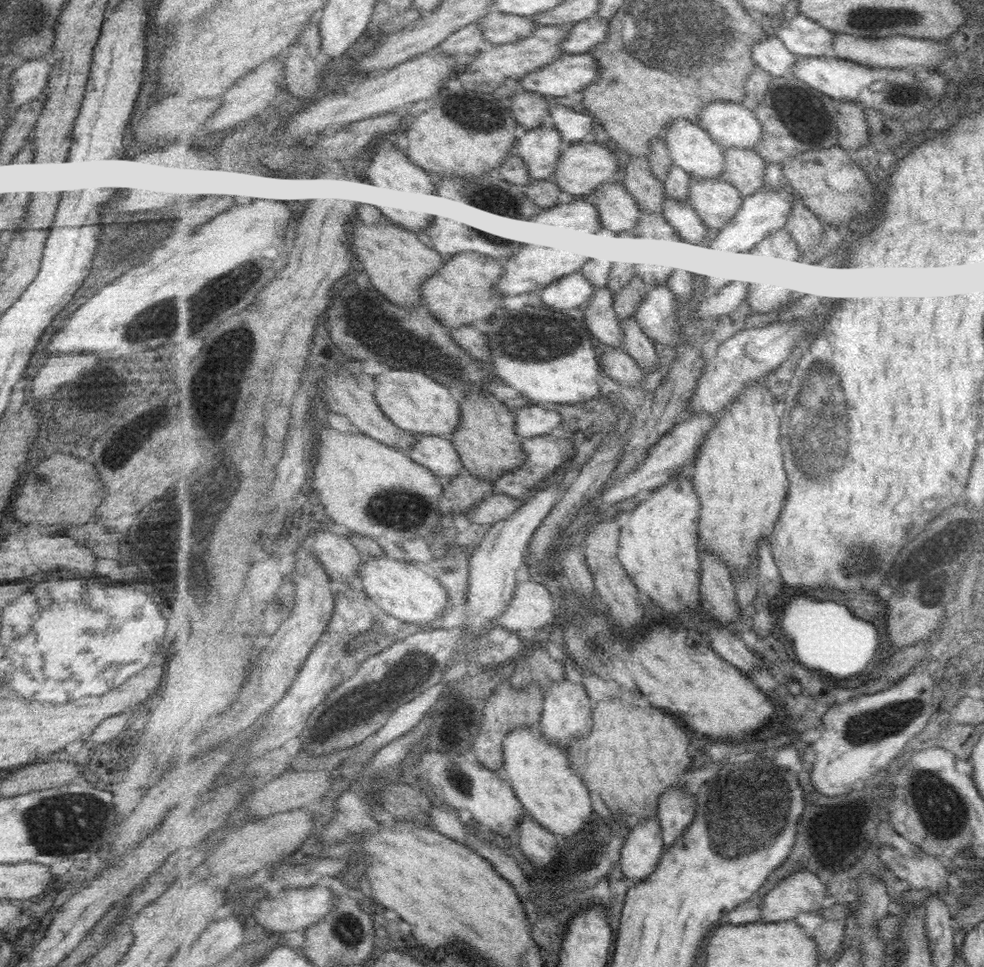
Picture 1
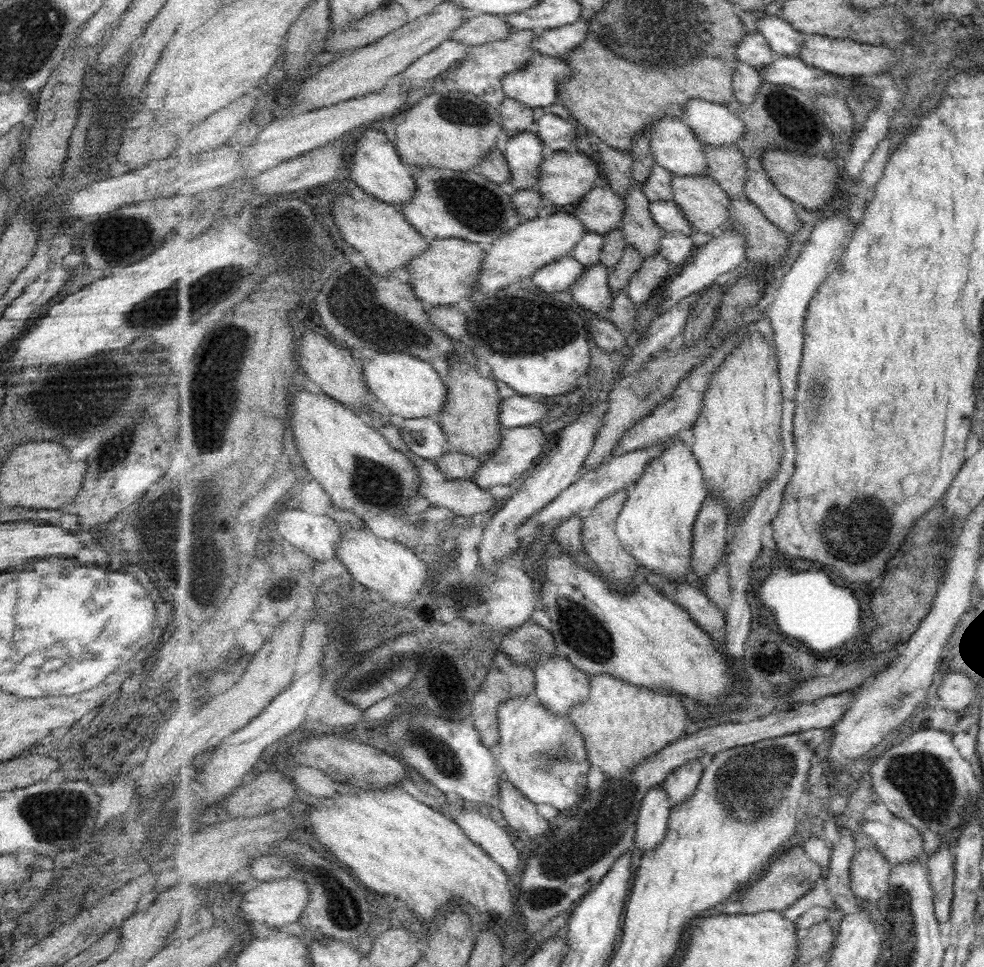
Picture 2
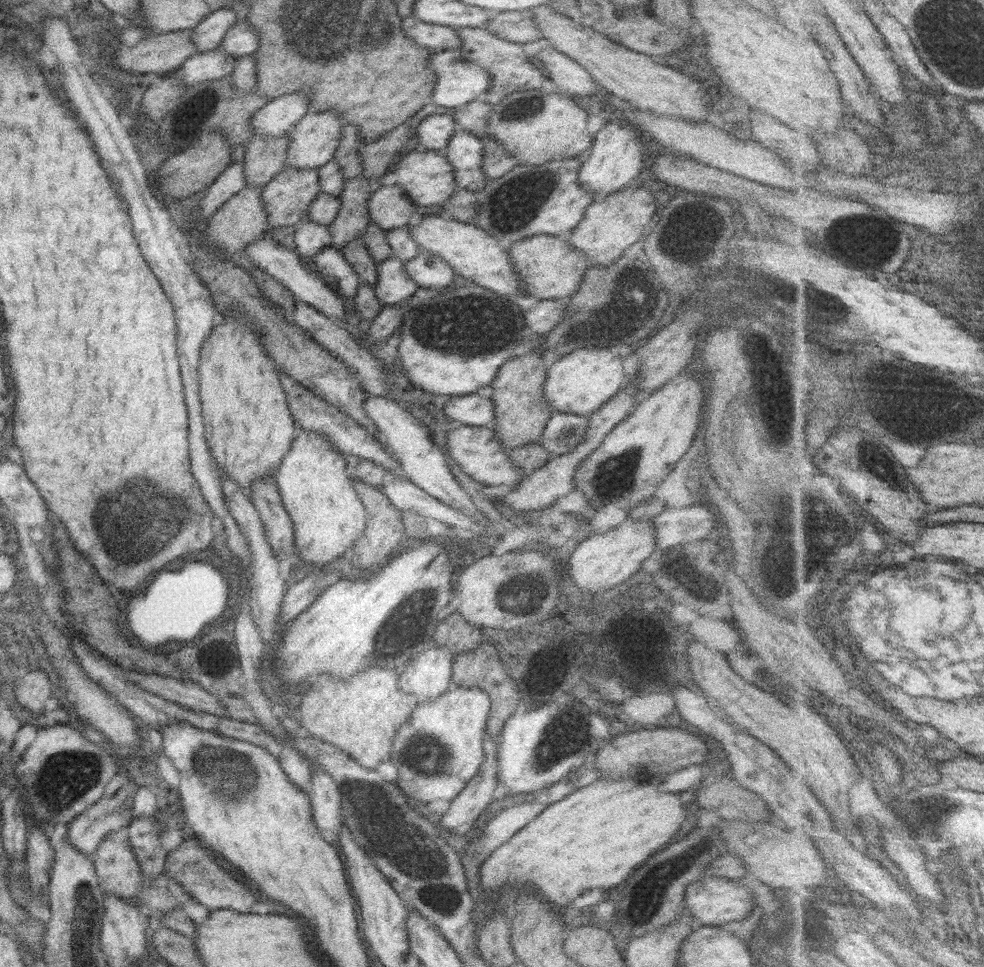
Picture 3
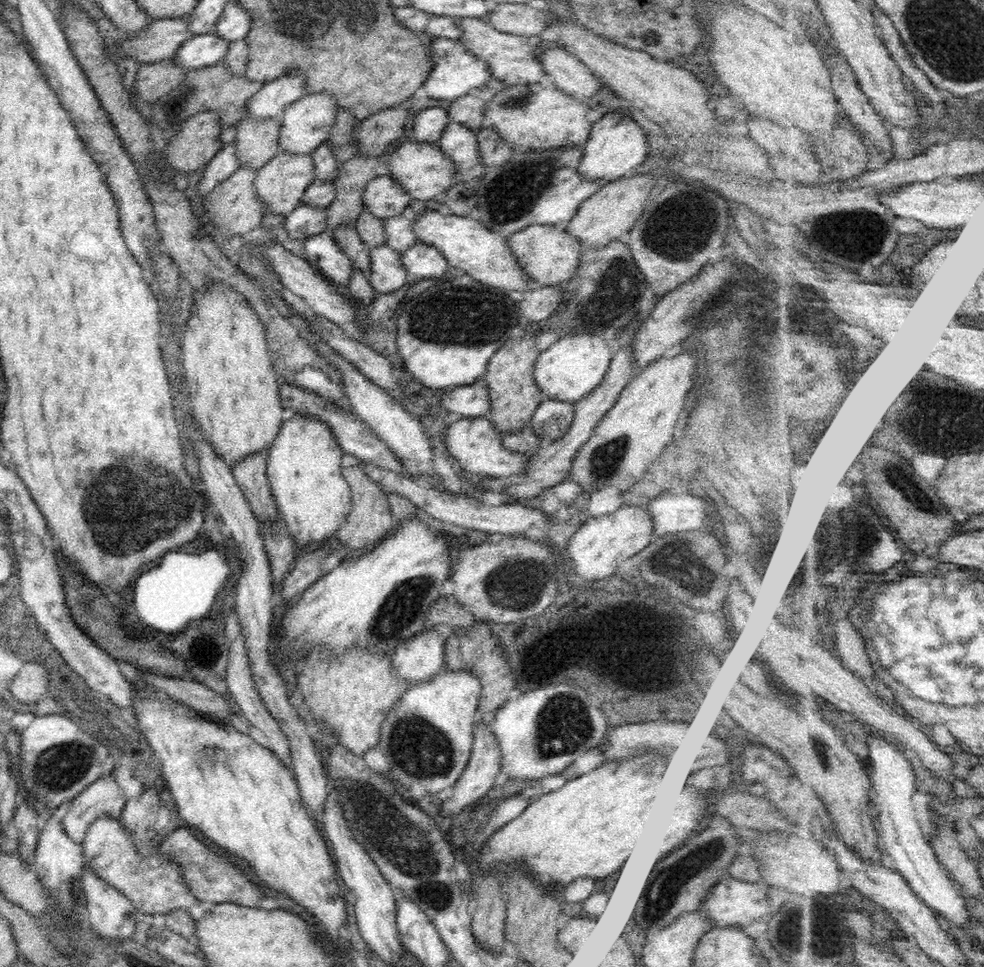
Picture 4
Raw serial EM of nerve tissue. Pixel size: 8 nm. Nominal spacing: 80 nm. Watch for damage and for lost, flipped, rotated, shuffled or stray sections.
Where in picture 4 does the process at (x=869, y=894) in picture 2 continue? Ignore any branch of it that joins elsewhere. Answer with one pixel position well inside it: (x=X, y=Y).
(x=154, y=886)

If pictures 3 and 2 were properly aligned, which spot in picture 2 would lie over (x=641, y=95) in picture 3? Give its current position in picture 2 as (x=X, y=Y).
(x=342, y=95)

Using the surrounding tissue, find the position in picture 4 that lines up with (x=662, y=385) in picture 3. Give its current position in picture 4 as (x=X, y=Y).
(x=644, y=374)

